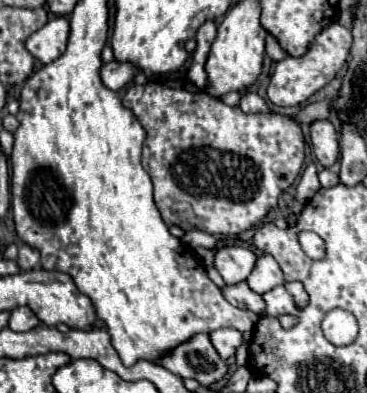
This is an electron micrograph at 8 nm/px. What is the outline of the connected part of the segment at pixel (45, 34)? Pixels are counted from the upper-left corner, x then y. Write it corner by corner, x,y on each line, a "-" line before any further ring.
57,16
53,20
49,20
41,30
37,30
35,34
29,36
27,50
39,62
49,64
65,52
67,38
69,38
69,18

